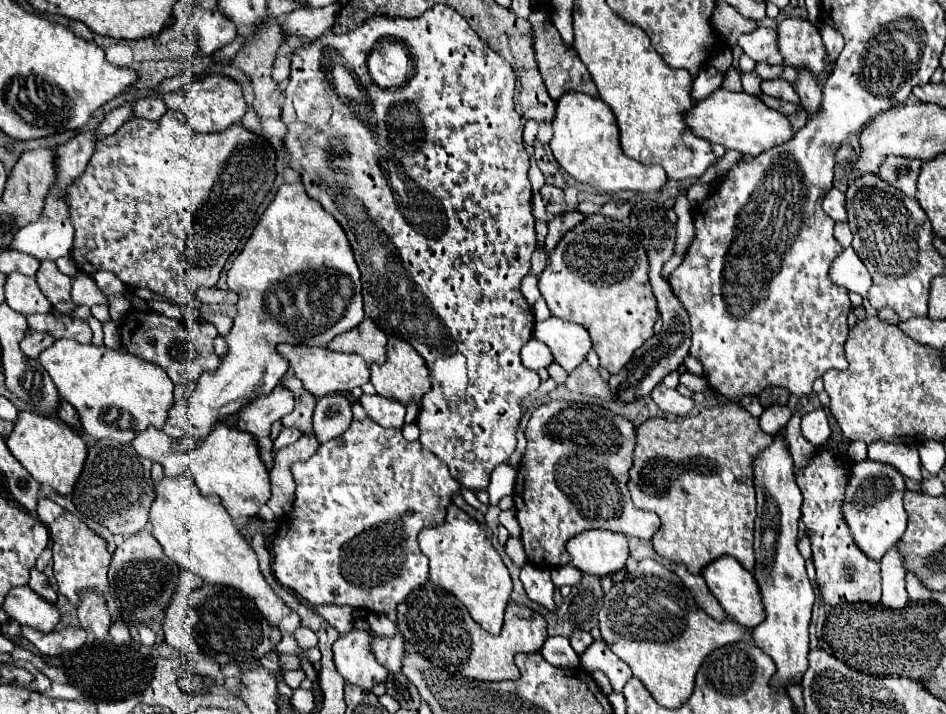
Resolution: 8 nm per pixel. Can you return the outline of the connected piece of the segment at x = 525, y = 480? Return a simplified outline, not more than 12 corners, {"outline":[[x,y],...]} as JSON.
{"outline":[[550,400],[514,484],[528,562],[570,564],[586,530],[650,540],[630,420]]}

